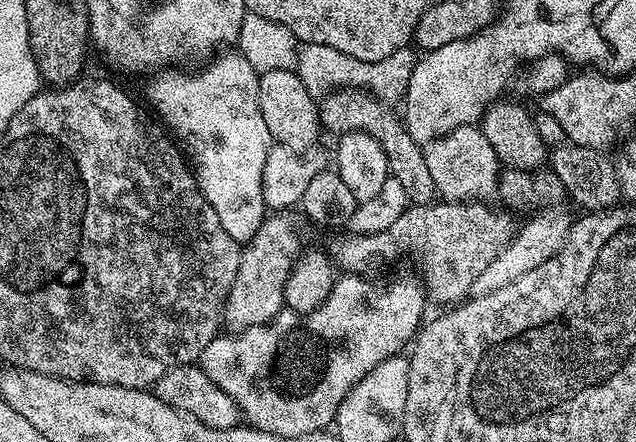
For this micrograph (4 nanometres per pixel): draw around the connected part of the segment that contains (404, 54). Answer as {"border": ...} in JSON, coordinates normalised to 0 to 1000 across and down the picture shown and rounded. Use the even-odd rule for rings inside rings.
{"border":[[[506,97],[478,100],[467,120],[465,161],[476,181],[483,208],[498,226],[533,199],[566,199],[580,206],[593,224],[619,235],[634,224],[643,199],[645,167],[654,138],[653,115],[642,104],[627,109],[610,131],[594,140],[569,140],[550,122],[541,122],[522,104]],[[651,120],[651,122],[649,122]]]}

